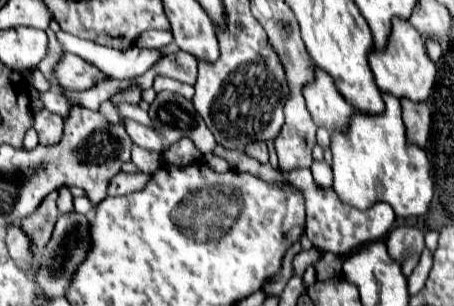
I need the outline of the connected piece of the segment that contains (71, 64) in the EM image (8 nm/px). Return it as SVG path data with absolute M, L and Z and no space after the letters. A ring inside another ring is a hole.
M63 53L53 75L63 89L89 89L93 83L103 79L101 71L95 65L73 53Z

